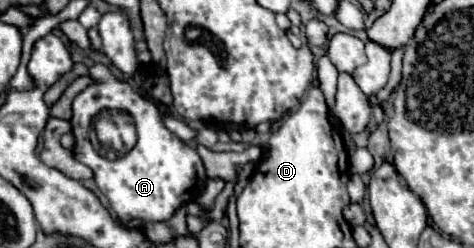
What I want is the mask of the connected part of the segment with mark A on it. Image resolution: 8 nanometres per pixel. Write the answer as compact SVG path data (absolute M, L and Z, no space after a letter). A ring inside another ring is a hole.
M105 65L91 67L89 77L93 79L93 85L85 87L73 99L73 117L69 121L75 137L75 159L93 169L99 191L109 199L111 209L123 223L131 219L167 221L183 203L195 201L205 189L207 175L199 153L163 125L161 111L153 101L143 99L127 83L117 81ZM101 109L121 109L135 115L137 145L121 159L109 161L99 157L87 139L89 123Z

